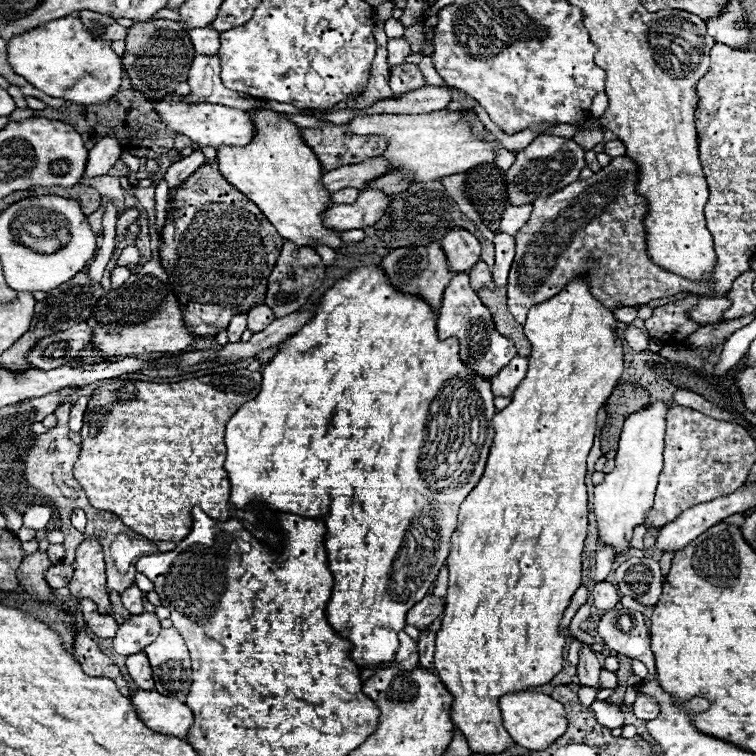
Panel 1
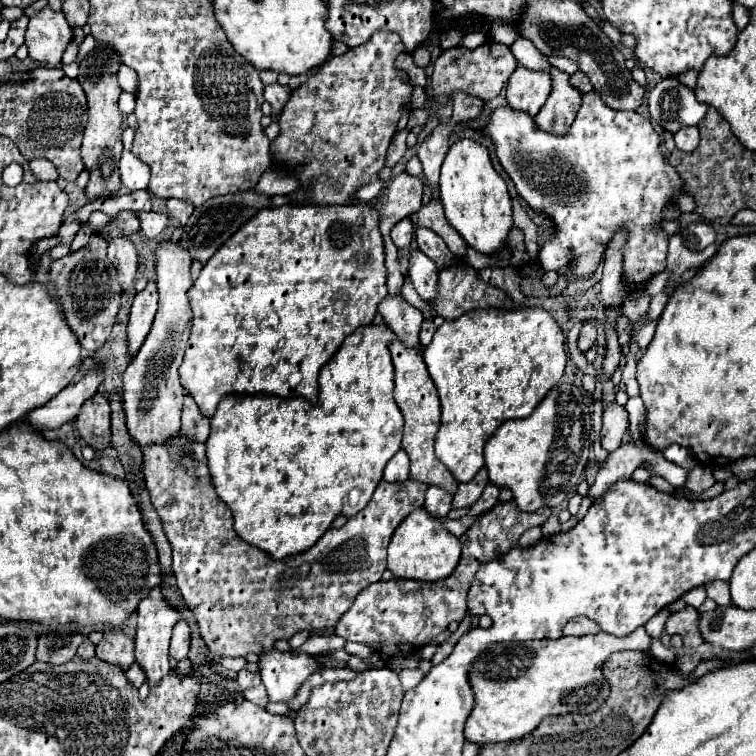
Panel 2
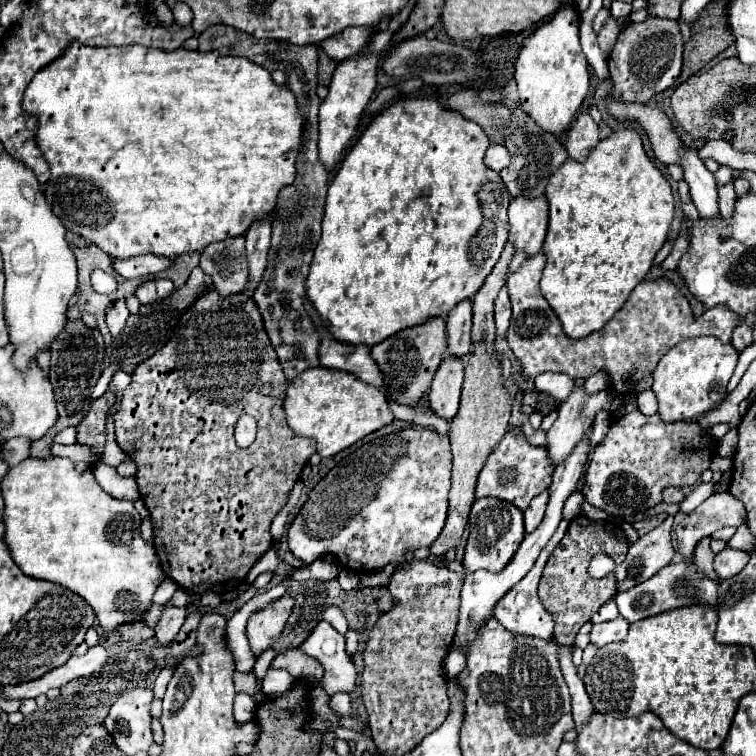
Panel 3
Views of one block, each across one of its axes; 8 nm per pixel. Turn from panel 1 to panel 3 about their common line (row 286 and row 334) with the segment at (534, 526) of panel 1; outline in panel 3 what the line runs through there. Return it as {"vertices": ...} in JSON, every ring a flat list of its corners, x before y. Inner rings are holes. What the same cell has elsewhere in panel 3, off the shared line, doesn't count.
{"vertices":[[618,130,614,132,610,138,606,140,600,140,598,146,590,152,590,156,586,158,586,162,576,162,572,158,568,158,554,174,552,178,548,180,548,186,546,186,546,196,548,196,548,204,550,204,550,224,548,224,548,234,546,234,546,240,544,240,544,246,542,246,542,252,546,254,546,268,544,268,544,274,542,274,542,280,540,280,540,288,542,288,542,294,544,298,548,300,548,304,552,306,552,310,556,312,556,316,560,318,560,324,562,324,562,330,568,338,572,340,580,340,596,330,600,330,622,306,624,302,628,300,630,292,644,280,646,272,650,270,652,266,652,260,654,256,658,254,658,250,662,248,664,240,666,240,666,234,668,234,668,228,670,228,670,222,674,218,674,198,672,198,672,190,670,190,670,184,668,180,662,176,662,172,652,164,652,160,646,156,644,152,644,146,642,146,642,138,636,130]]}

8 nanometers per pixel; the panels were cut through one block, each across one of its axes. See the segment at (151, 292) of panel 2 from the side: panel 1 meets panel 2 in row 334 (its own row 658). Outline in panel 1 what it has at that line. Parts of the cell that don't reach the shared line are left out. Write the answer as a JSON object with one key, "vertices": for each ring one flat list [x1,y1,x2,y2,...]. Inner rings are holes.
{"vertices":[[144,654,128,656,126,668,128,668,130,678,136,682,136,686,140,686,144,690,152,690,154,688,152,674,150,674,150,664,148,664,148,658]]}

